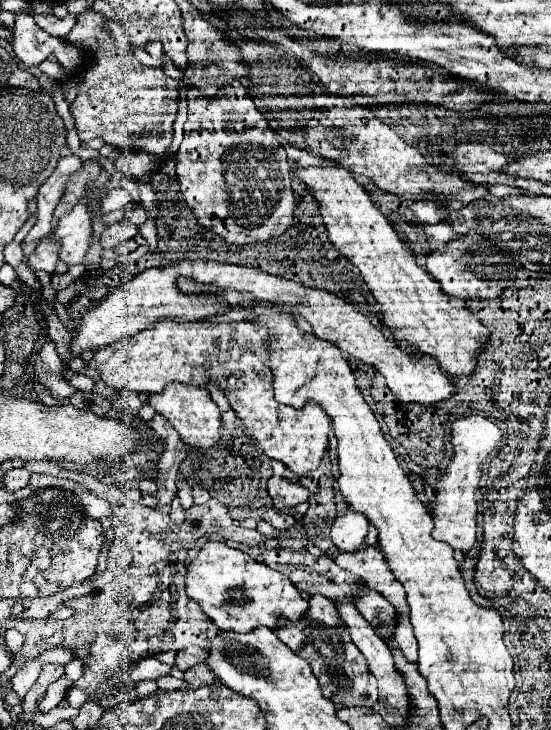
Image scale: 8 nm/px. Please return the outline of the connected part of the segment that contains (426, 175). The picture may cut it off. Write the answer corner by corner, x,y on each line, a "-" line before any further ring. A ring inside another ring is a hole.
363,106
319,110
327,111
330,117
311,121
321,124
321,126
327,126
333,136
329,136
331,142
327,142
327,148
315,148
315,150
309,150
309,152
316,156
331,158
337,164
341,164
343,168
351,170
353,174
373,180
381,190
399,194
407,200
413,200
421,192
447,194
451,198
449,208
453,208
453,210
467,206
469,200
485,196
483,186
469,184
469,182
461,180
459,176
451,176
451,174
443,172
441,168
431,166
425,160
423,154
419,154
411,144
407,144
403,138
399,138
397,132
389,124
385,124
385,122
376,118
371,110

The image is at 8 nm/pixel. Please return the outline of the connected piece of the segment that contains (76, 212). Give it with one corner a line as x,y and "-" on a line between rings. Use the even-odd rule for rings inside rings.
81,202
65,214
53,228
53,236
63,244
59,258
65,264
83,264
85,254
93,240
93,218
89,208

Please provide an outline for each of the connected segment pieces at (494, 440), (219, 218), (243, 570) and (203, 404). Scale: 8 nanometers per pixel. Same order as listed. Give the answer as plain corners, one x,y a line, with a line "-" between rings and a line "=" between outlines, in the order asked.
463,416
451,422
451,444
453,456
449,466
437,480
435,486
435,502
429,504
429,512
433,516
433,536
435,540
447,542
455,552
467,554
477,540
477,500
475,494
479,490
479,482
483,476
483,468
489,462
493,450
499,446
503,438
503,430
485,416
=
237,82
231,90
231,96
217,98
217,106
189,106
183,142
175,154
177,180
185,202
201,226
213,230
231,244
265,242
293,226
297,200
291,188
291,166
285,148
275,140
265,118
247,94
247,88
=
205,542
197,558
187,564
185,572
187,596
197,600
203,612
217,624
219,630
249,632
257,626
279,626
279,616
297,622
309,608
307,600
295,584
281,572
255,562
249,554
227,546
225,542
=
175,382
175,384
169,384
161,394
151,394
147,404
153,406
157,414
161,414
163,418
167,418
171,422
171,426
179,432
181,440
187,446
211,448
221,438
221,434
219,434
219,428
221,428
219,408
209,398
209,392
205,388
193,388
193,386
185,386
185,384

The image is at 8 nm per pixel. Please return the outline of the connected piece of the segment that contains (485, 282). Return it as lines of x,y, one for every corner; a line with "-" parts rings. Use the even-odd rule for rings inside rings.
475,230
457,240
449,240
443,248
429,252
425,258
425,270
441,284
443,294
463,300
497,298
501,290
511,286
519,266
519,254
499,250
497,244
491,244
491,240
483,238

